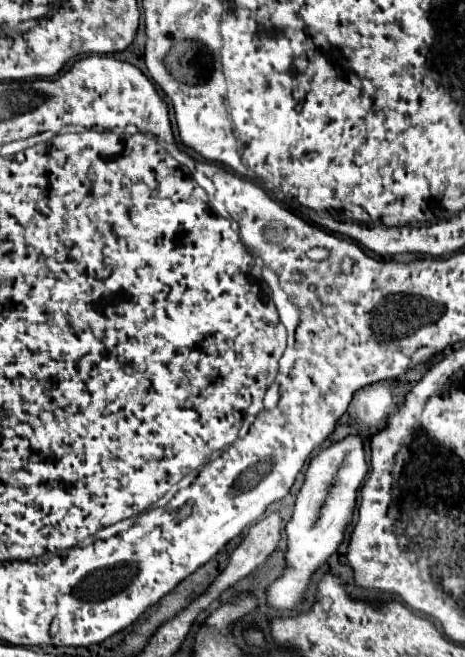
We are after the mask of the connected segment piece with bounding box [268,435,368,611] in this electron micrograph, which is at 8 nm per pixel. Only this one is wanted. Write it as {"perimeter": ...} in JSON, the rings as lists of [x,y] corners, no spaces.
{"perimeter":[[[348,435],[342,441],[336,441],[334,445],[320,449],[308,469],[304,485],[298,493],[292,519],[286,525],[288,535],[288,553],[286,561],[288,567],[284,575],[274,581],[268,589],[268,603],[276,609],[290,611],[294,609],[308,587],[310,575],[326,563],[326,559],[338,549],[342,543],[344,531],[352,519],[352,509],[356,505],[356,493],[360,483],[364,481],[368,473],[368,465],[364,459],[364,447],[362,439],[358,435]]]}

